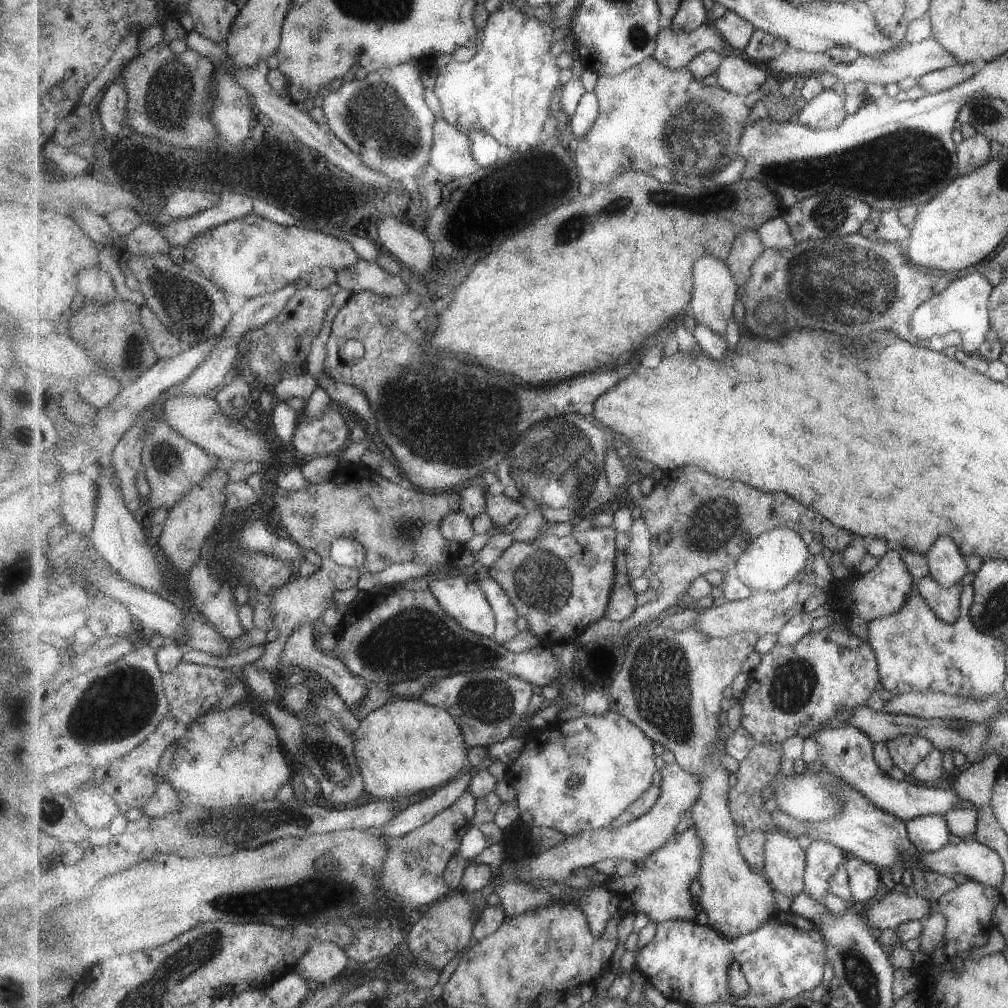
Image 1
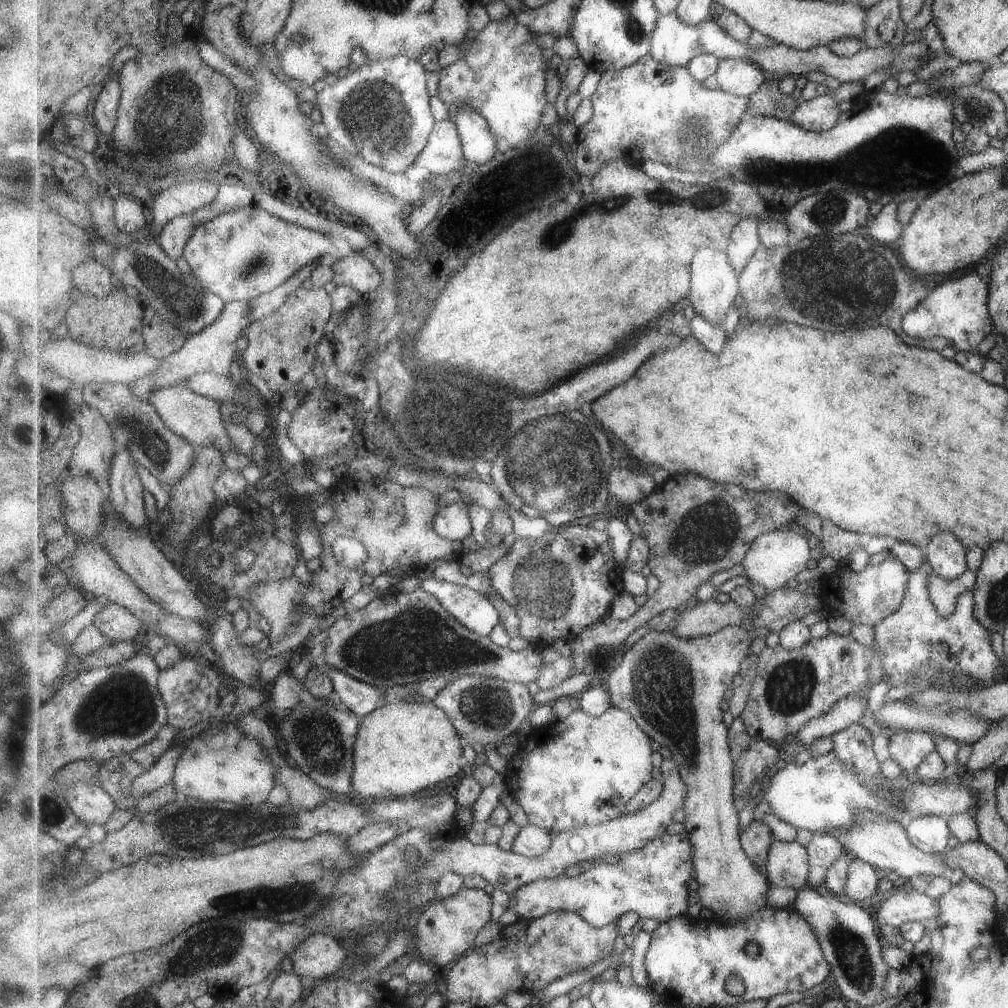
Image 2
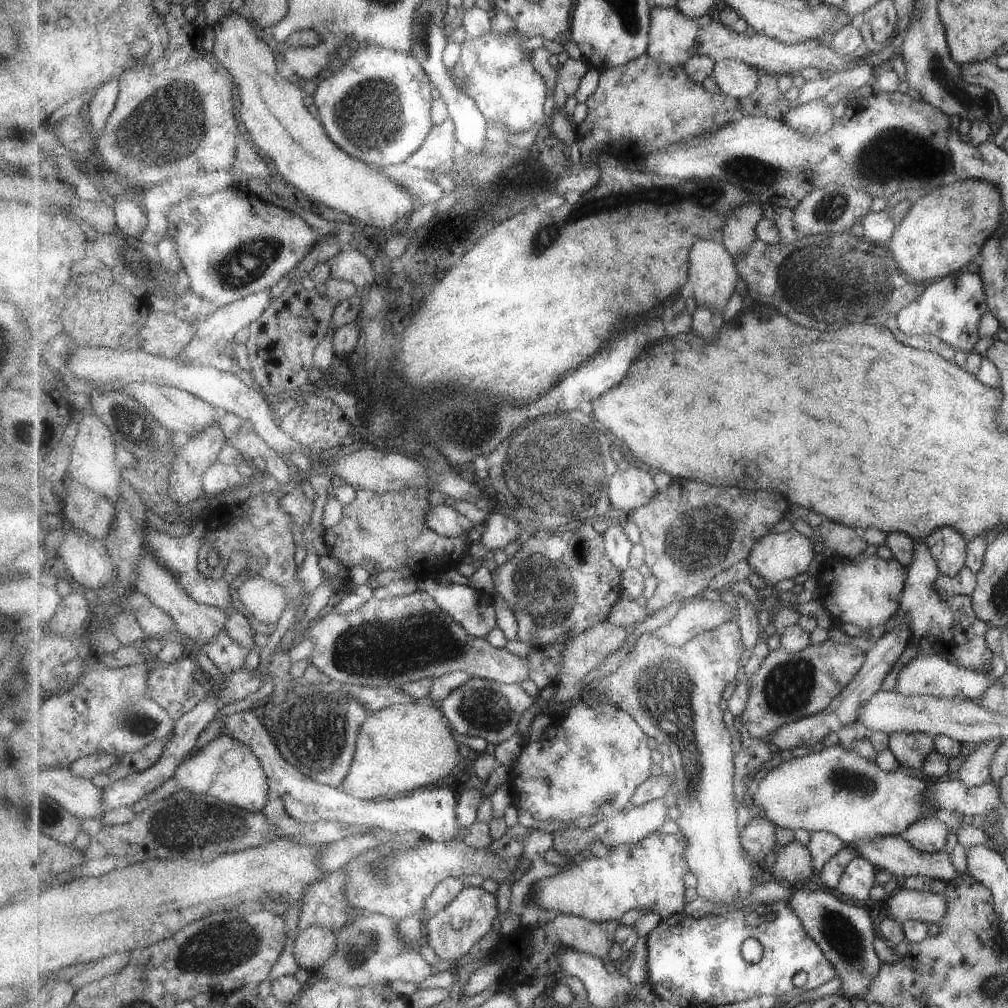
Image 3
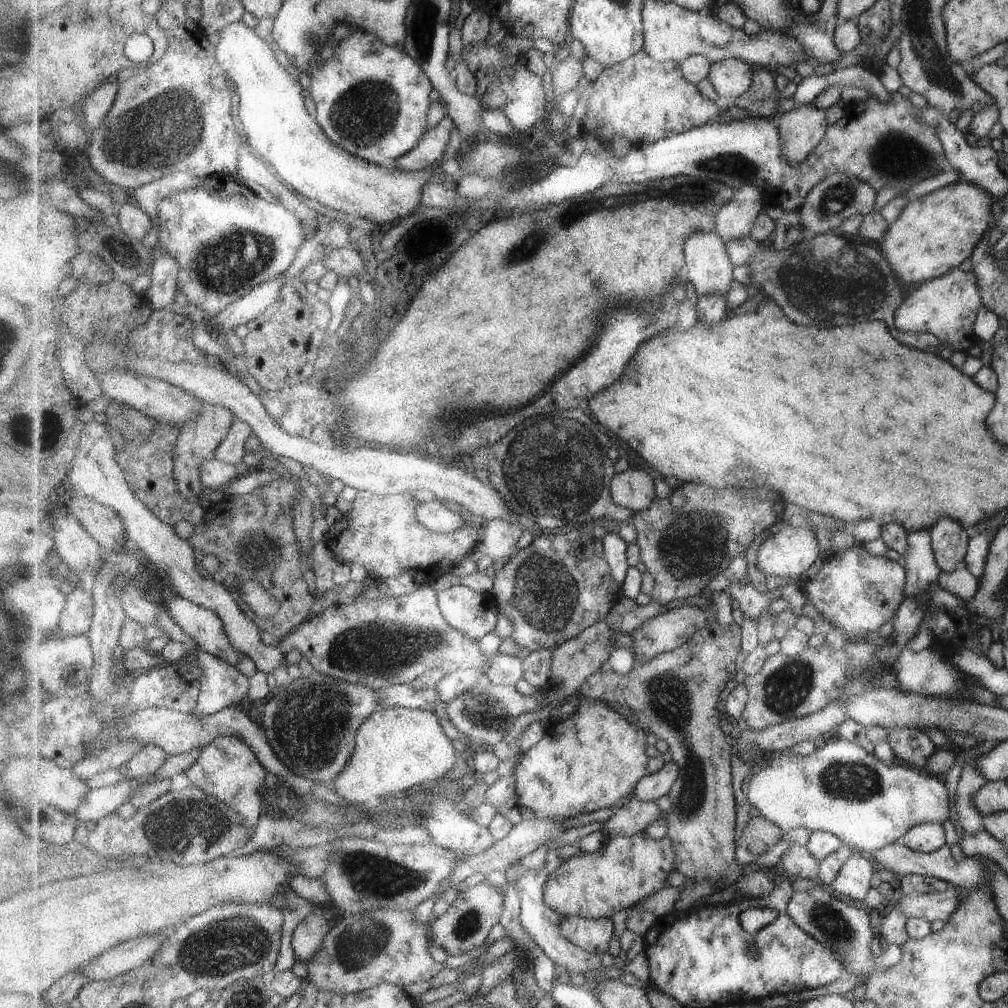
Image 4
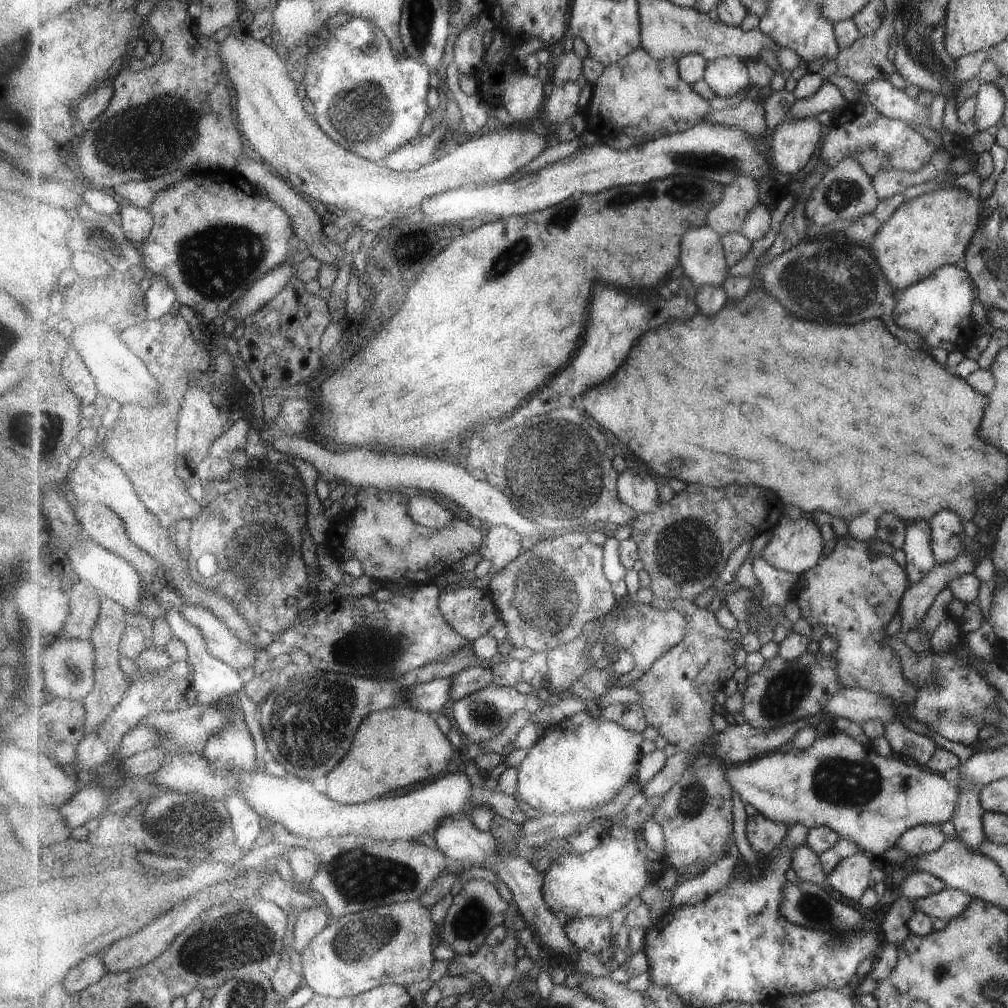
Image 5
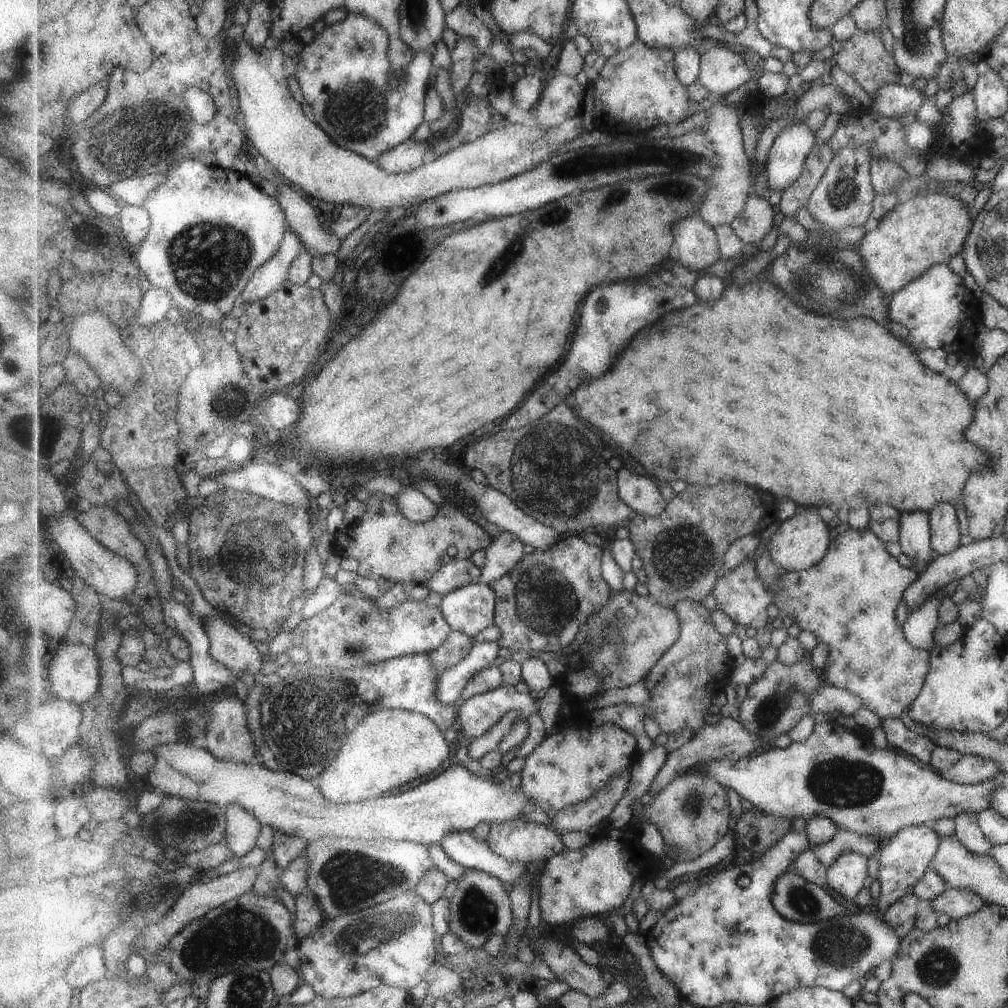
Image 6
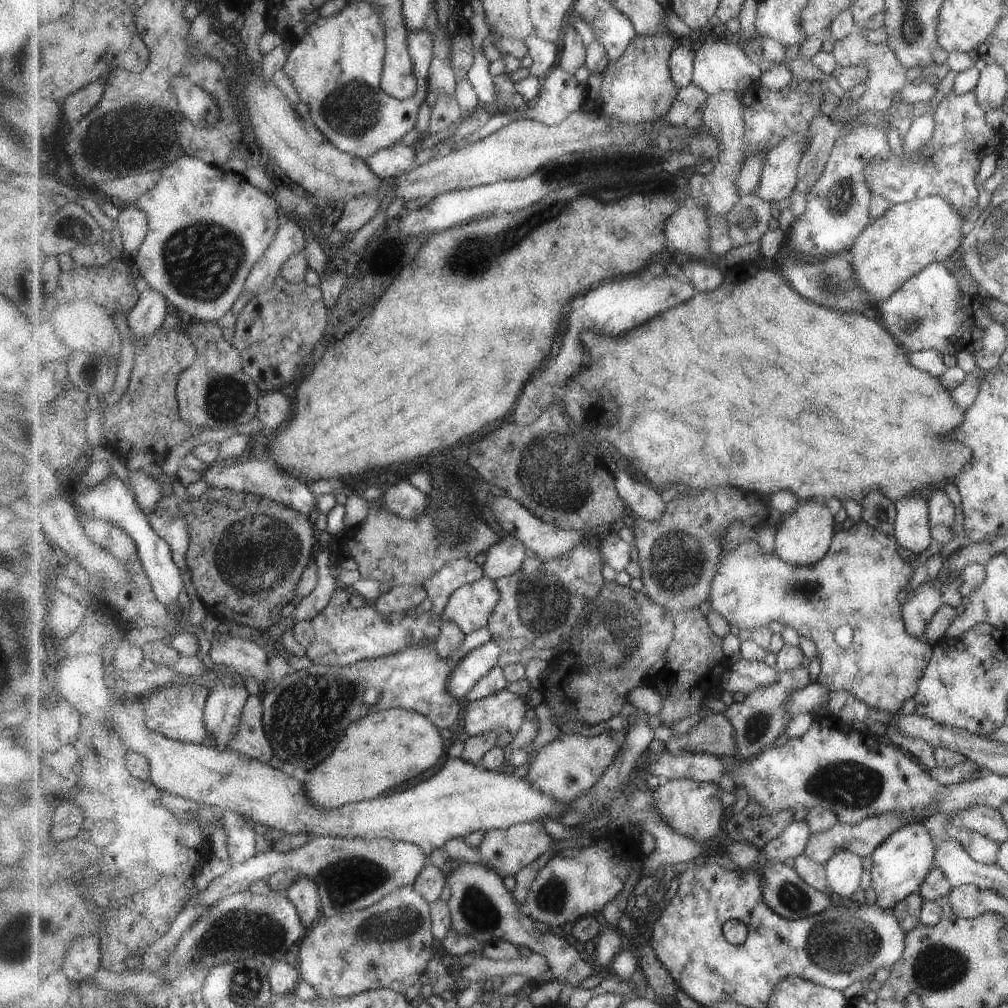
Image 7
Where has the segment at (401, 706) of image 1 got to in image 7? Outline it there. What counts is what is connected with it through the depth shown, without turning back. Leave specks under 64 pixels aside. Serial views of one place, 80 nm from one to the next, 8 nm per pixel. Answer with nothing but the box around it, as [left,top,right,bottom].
[303,709,445,809]

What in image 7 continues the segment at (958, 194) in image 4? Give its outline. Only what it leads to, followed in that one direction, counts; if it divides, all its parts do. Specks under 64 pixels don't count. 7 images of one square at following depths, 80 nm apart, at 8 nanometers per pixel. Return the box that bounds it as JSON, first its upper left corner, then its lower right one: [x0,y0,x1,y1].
[849,195,967,304]

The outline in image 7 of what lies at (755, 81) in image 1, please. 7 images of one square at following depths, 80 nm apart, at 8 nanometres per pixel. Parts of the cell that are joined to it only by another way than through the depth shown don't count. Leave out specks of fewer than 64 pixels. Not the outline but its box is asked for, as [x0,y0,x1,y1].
[693,36,761,95]

